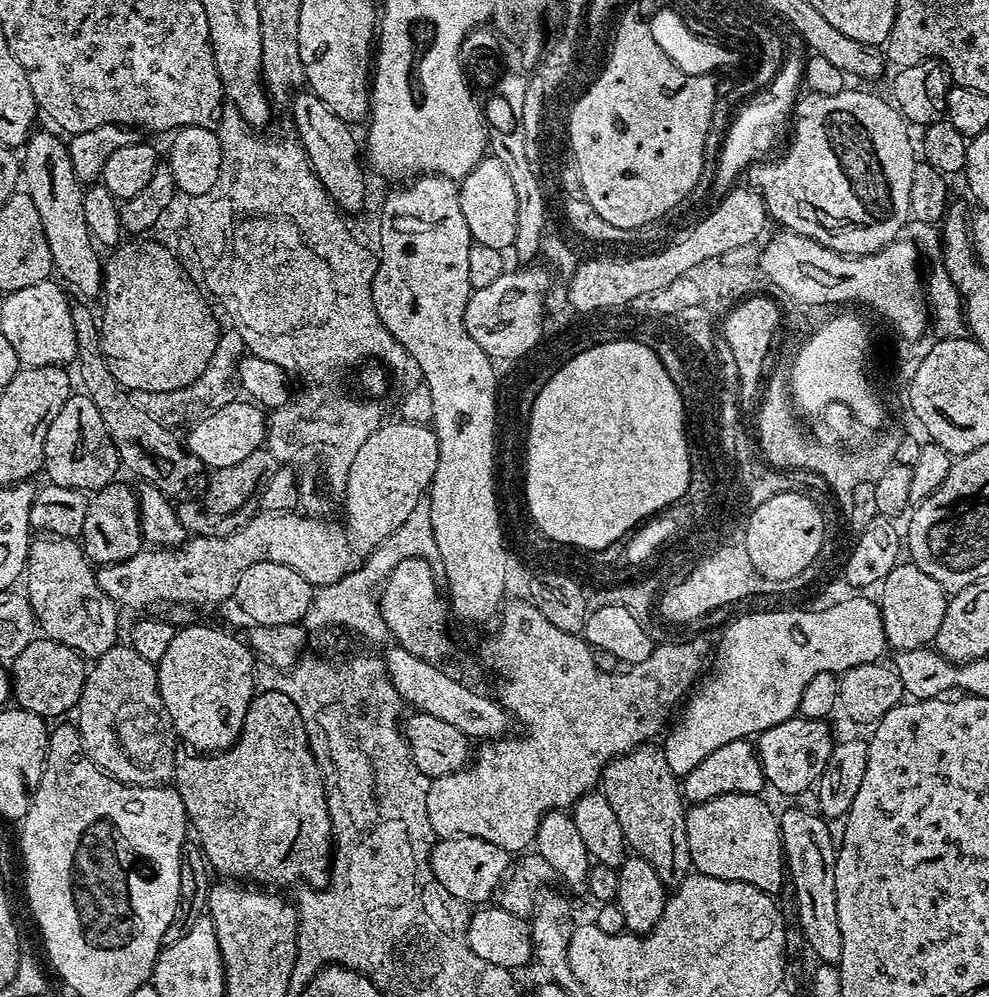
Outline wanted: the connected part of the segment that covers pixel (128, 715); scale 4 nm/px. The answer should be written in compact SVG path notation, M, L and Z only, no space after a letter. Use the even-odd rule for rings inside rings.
M117 643L106 654L95 657L96 664L87 669L80 695L78 711L74 720L80 730L84 752L103 772L122 781L123 784L137 784L143 788L155 788L169 783L176 775L178 737L172 728L172 719L162 702L158 690L156 665L146 662L138 650L127 643Z

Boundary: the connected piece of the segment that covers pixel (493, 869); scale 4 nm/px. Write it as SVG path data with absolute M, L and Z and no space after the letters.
M450 836L437 839L433 843L430 866L434 878L438 878L444 889L454 894L454 898L469 906L484 906L495 897L500 881L509 875L510 853L482 838Z

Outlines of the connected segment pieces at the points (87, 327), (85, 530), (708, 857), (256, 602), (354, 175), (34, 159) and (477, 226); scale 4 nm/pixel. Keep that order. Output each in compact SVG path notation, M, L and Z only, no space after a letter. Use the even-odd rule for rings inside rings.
M82 300L70 302L78 366L77 379L80 378L84 386L83 391L94 402L98 414L101 414L111 442L114 443L115 452L119 454L121 467L142 478L141 481L155 485L170 498L179 497L192 481L201 473L203 475L203 464L181 441L178 442L169 425L153 418L137 406L131 398L131 393L117 382L114 374L111 374L101 348L100 327L95 311L92 312L86 304L89 303Z
M113 482L100 489L86 506L86 522L82 522L82 534L78 539L88 559L96 566L134 558L145 543L144 531L140 529L137 493L120 483Z
M735 792L692 804L685 811L686 838L695 871L723 880L746 882L769 894L779 893L785 887L786 861L778 816L760 799L764 798Z
M254 562L238 578L234 604L249 616L252 624L282 626L301 623L312 609L313 595L314 585L302 578L298 570L290 570L290 566L278 562Z
M310 90L297 91L290 103L292 122L296 126L295 139L304 147L314 174L322 182L330 198L335 200L341 213L362 211L364 199L368 196L368 184L364 181L362 148L361 145L360 148L356 145L353 125L338 118L338 114L334 114L334 110L330 110L330 106L326 106L326 102L322 102L322 98L318 98Z
M33 131L27 144L23 145L22 184L28 196L34 198L38 218L42 218L42 230L46 234L46 246L50 246L55 275L73 293L76 291L77 297L99 297L104 282L102 256L100 260L101 253L86 226L86 214L82 214L84 188L74 174L67 143L55 131L52 132Z
M485 155L458 184L462 202L462 218L470 226L473 241L482 246L494 246L494 250L504 252L511 249L514 234L518 230L518 194L514 194L514 182L506 174L506 166L498 162L494 155Z

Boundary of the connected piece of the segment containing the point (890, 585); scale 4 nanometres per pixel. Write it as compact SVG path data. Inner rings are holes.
M901 562L890 574L886 574L884 583L879 585L878 603L884 633L893 649L905 652L915 648L931 645L938 634L938 626L942 626L942 618L946 614L949 597L943 586L934 582L930 574L922 574L918 566L911 562Z

